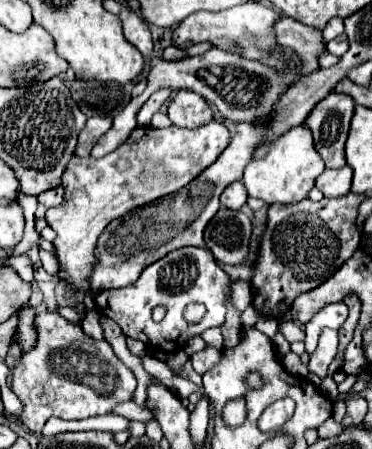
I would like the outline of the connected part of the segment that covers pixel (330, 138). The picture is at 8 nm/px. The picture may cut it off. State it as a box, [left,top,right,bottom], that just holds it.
[305,94,355,168]

